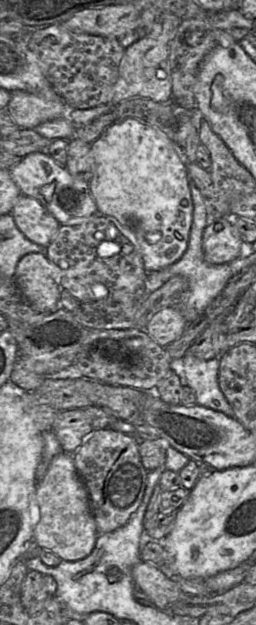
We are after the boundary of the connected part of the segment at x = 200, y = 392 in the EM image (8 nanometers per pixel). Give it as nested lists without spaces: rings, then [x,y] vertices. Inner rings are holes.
[[[187,352],[179,360],[171,360],[171,368],[184,386],[190,387],[198,406],[221,412],[234,418],[234,412],[218,383],[219,358],[201,360]]]

